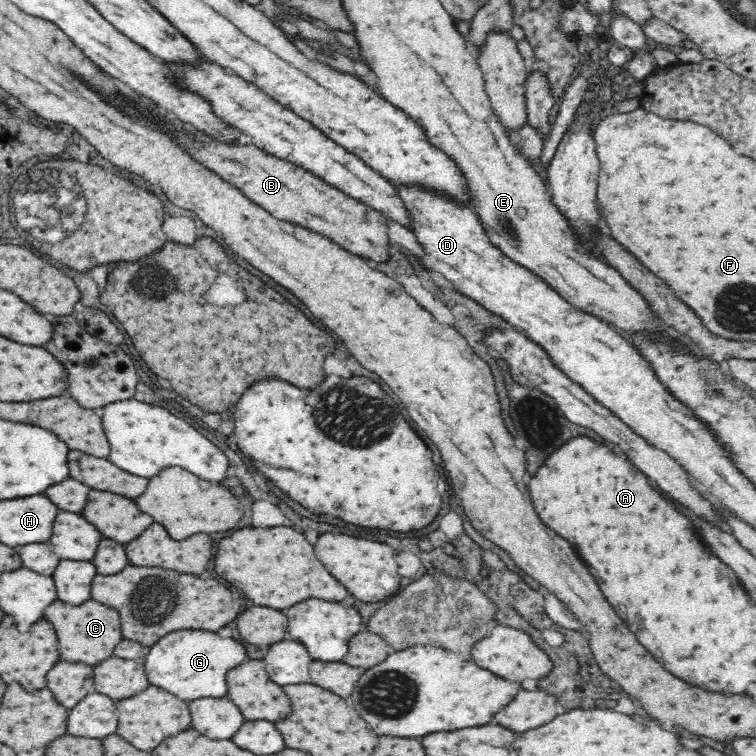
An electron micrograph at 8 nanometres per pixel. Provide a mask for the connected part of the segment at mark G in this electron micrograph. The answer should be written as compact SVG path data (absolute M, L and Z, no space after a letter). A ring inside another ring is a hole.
M180 630L180 632L170 632L162 636L162 640L158 640L158 644L150 648L146 656L146 674L148 674L150 684L172 692L180 700L196 700L196 698L208 698L208 696L220 698L226 694L226 688L228 688L226 684L228 670L236 668L244 660L246 660L246 648L232 638L220 638L216 632L206 632L206 630L204 632L202 630Z

